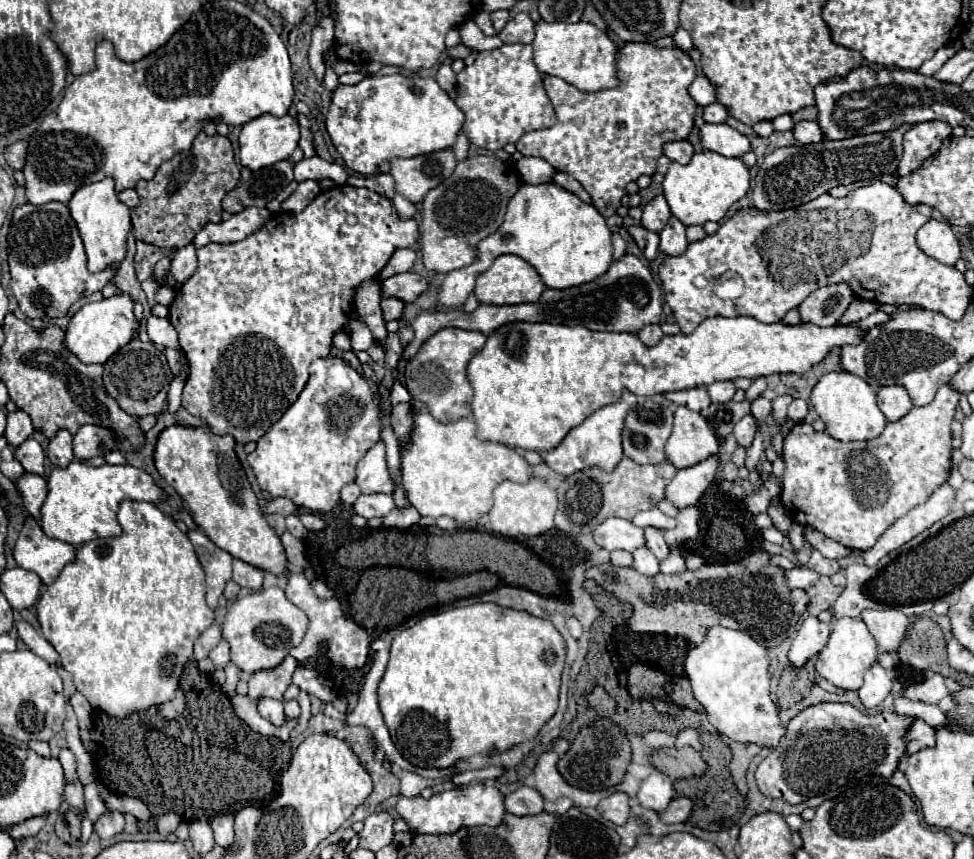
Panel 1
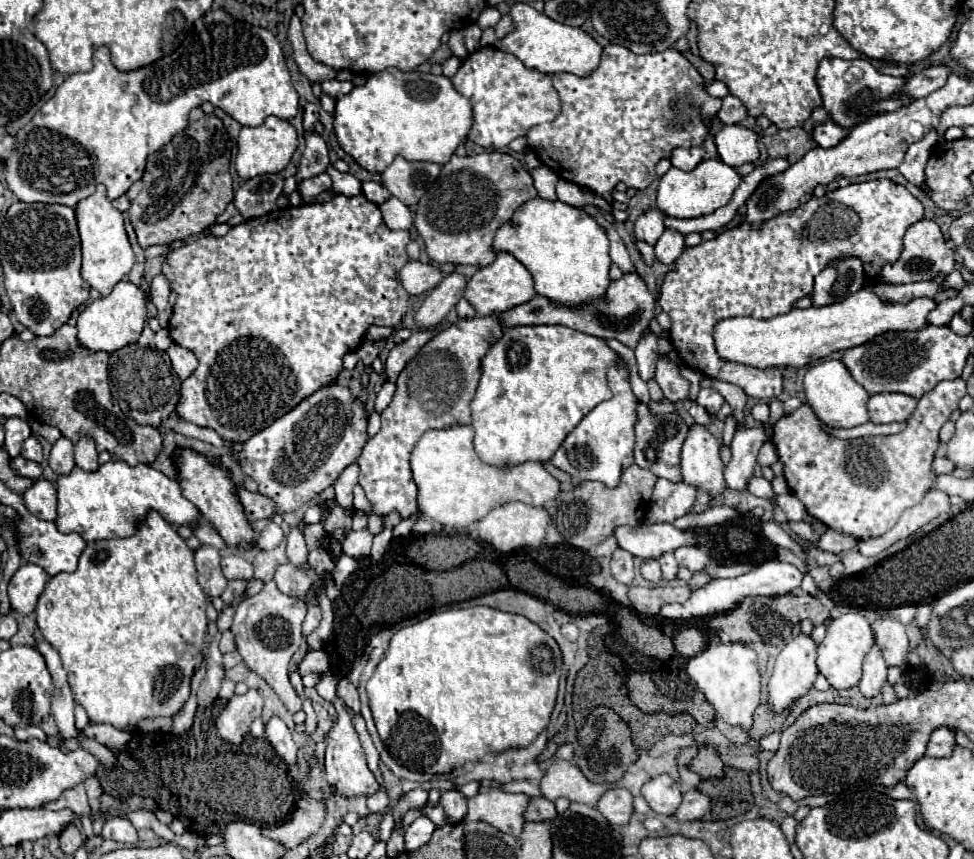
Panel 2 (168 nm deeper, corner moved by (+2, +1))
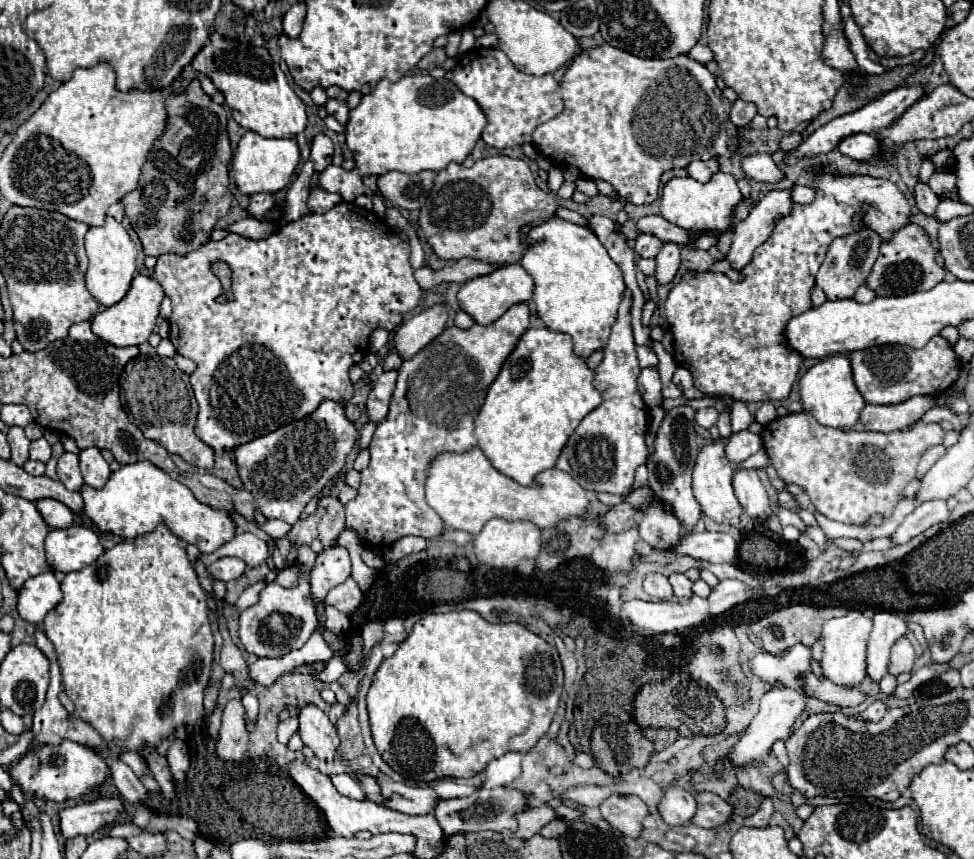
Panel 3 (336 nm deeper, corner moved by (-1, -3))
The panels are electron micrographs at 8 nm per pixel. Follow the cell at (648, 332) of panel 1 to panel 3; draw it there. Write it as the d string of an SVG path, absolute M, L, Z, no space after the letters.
M642 369L638 375L638 387L642 393L642 399L646 407L658 407L662 405L662 385L660 385L660 375L656 369Z

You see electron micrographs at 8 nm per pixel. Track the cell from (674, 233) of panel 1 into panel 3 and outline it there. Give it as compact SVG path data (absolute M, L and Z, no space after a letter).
M664 243L656 255L656 281L660 285L670 283L680 267L680 247L676 243Z

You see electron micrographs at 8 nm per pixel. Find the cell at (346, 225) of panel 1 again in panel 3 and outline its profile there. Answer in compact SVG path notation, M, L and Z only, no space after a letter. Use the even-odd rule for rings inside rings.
M338 203L336 207L332 207L330 211L318 215L318 213L308 213L302 219L284 225L280 231L272 233L268 239L262 241L252 241L246 239L242 235L228 235L220 241L210 241L204 247L200 247L198 251L192 251L184 257L180 255L160 255L158 263L156 263L156 279L158 283L164 287L166 297L172 301L172 317L170 317L170 341L176 347L178 355L184 355L192 361L196 361L196 371L190 375L190 383L196 395L196 401L200 405L198 411L198 421L196 421L196 435L200 441L204 441L206 445L210 445L212 449L222 449L222 451L232 451L238 445L244 445L256 437L268 435L292 421L298 421L310 413L314 413L318 409L318 405L326 399L330 401L350 401L354 387L352 381L348 379L348 369L356 363L360 363L364 359L364 355L368 353L368 337L374 329L386 329L386 331L394 331L402 319L420 303L422 297L422 289L418 287L418 283L414 281L412 273L414 269L408 263L408 255L410 255L410 245L404 243L394 229L388 229L382 225L382 221L372 213L366 211L364 207L360 209L356 203ZM214 261L226 261L232 269L232 301L222 301L218 303L218 297L224 295L220 281L216 279L216 275L210 271L210 263Z

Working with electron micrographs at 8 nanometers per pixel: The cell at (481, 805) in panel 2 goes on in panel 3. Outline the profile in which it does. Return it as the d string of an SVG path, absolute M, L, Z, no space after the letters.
M548 805L544 807L534 807L530 811L524 811L518 815L518 831L516 837L520 839L530 839L532 835L536 835L546 823L556 819L556 811Z

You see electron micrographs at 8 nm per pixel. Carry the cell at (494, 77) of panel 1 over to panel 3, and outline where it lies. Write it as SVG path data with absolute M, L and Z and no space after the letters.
M474 47L472 51L468 51L454 67L452 81L464 95L476 99L486 113L488 125L482 131L482 139L496 149L530 143L532 131L540 123L546 123L548 119L560 115L560 111L564 109L560 85L552 75L536 77L522 73L510 63L504 51L496 47Z

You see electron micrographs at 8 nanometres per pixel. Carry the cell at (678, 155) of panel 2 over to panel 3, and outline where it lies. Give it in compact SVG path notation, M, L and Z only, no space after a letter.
M710 159L710 161L692 161L688 165L688 173L690 177L694 177L700 183L708 183L712 179L714 173L718 173L718 161Z

